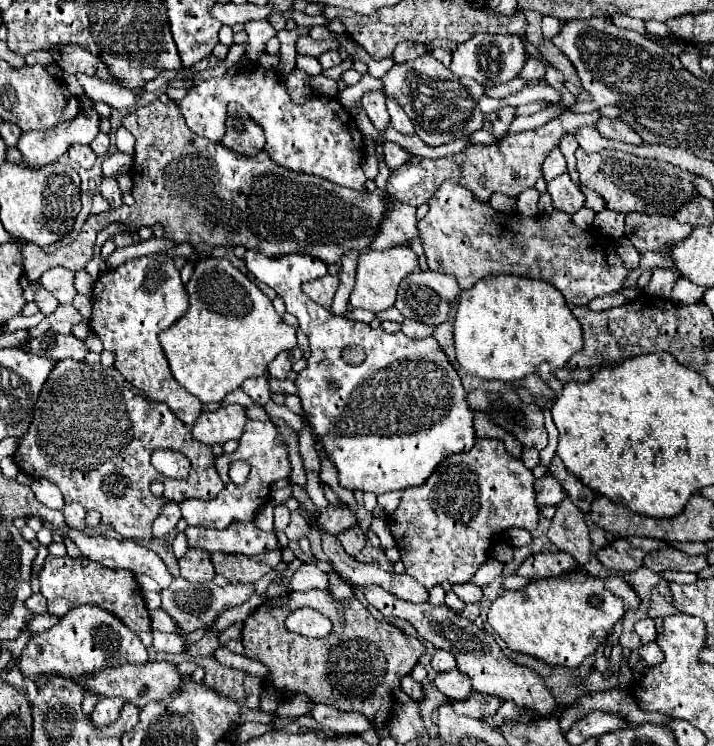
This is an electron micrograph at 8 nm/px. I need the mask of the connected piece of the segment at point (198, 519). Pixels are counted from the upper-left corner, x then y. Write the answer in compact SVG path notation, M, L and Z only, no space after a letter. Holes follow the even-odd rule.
M249 419L245 425L245 433L239 439L239 447L229 453L229 455L221 455L217 457L217 473L221 475L221 479L225 481L223 491L213 497L211 501L203 501L203 499L187 499L181 501L181 513L183 519L189 525L199 525L199 527L211 527L211 529L225 529L229 527L233 521L253 521L255 513L259 511L259 507L263 507L267 503L267 497L271 493L271 483L277 479L289 479L291 475L291 465L289 465L289 453L287 453L287 443L283 441L283 437L279 435L279 431L275 429L275 425L267 419L267 421L255 421ZM233 461L247 461L251 465L251 473L245 485L237 487L231 483L229 479L229 467Z

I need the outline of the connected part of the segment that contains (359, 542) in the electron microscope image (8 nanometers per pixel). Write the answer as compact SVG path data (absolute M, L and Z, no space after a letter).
M353 525L351 529L347 529L347 533L337 533L337 539L341 541L343 549L347 555L355 557L363 547L365 547L365 533L359 529L359 525Z

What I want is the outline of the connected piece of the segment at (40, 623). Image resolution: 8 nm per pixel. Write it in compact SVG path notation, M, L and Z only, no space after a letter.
M45 613L45 615L33 615L33 619L31 619L31 623L29 623L27 633L29 633L29 635L43 633L45 629L51 629L51 627L53 627L53 625L57 625L57 623L59 623L59 617L51 617L49 613Z

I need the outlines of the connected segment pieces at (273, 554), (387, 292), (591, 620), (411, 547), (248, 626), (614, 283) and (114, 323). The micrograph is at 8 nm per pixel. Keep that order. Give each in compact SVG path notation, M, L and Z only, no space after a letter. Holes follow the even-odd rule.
M281 549L261 553L257 557L243 557L243 555L225 555L213 553L211 555L215 573L221 573L231 583L257 583L263 575L267 575L275 565L281 563Z
M393 245L391 249L385 249L385 251L367 251L359 257L357 281L355 281L355 289L351 291L349 303L353 307L369 309L373 313L387 311L395 305L397 285L401 283L401 279L411 275L417 269L419 269L419 261L417 261L415 251L409 245Z
M575 571L575 573L563 573L563 577L537 579L525 585L521 591L505 591L501 597L497 597L491 603L487 621L499 633L499 637L507 643L509 649L537 657L551 665L577 667L587 655L591 655L597 649L597 645L603 643L603 639L613 631L613 625L619 619L623 619L627 611L637 611L639 605L641 605L639 595L633 591L633 587L625 579L613 577L613 575L595 577L583 571Z
M477 439L471 451L457 453L441 461L423 485L407 487L399 507L387 515L389 531L399 547L401 561L405 563L405 573L417 579L427 591L443 581L449 581L451 585L467 583L489 559L491 547L501 541L509 529L537 529L539 505L533 481L533 471L527 469L521 459L509 455L499 439Z
M311 589L303 593L289 593L275 599L267 599L257 611L253 611L245 625L243 625L243 647L245 657L257 659L269 669L269 679L263 683L267 687L275 687L281 697L291 697L293 693L305 693L313 699L313 703L325 703L333 705L341 711L357 711L363 713L377 729L385 727L385 723L391 717L391 689L399 689L399 681L413 671L413 667L419 663L419 659L425 655L425 645L407 633L403 633L399 627L395 627L389 621L377 621L365 605L361 605L357 599L349 599L345 603L335 603L327 591ZM311 607L319 611L321 615L329 617L333 623L333 631L323 639L311 639L297 633L291 633L285 627L285 619L291 611Z
M445 181L439 187L439 191L435 191L435 195L427 205L429 211L417 225L429 269L455 275L461 289L473 287L475 281L479 281L485 275L497 275L497 273L523 275L551 283L563 293L569 307L577 307L577 305L589 305L589 301L595 297L621 291L631 273L631 269L627 269L623 259L617 255L617 243L613 239L601 235L597 227L589 229L577 227L571 215L559 209L555 209L549 215L537 215L537 217L525 217L519 211L501 213L495 211L489 201L475 201L475 195L469 189L463 189L463 185L455 185L451 181Z
M157 253L125 261L95 281L91 297L91 329L103 341L103 347L115 353L119 373L153 401L167 403L185 425L193 425L201 413L201 401L175 381L157 339L159 331L167 329L189 309L187 289L173 259L167 253Z

